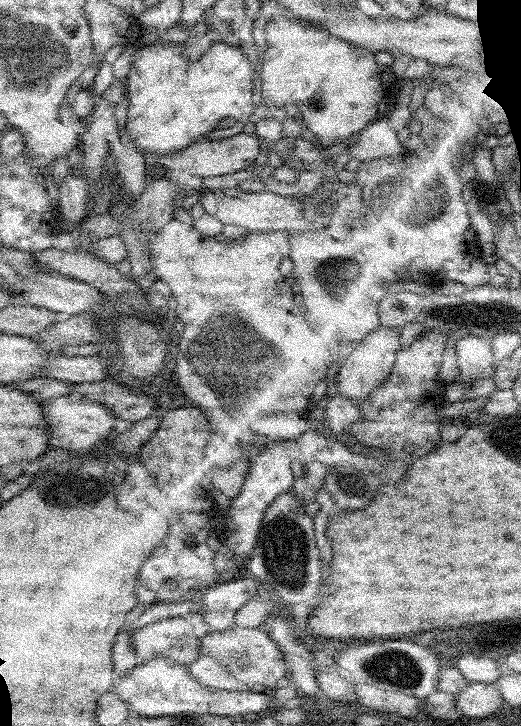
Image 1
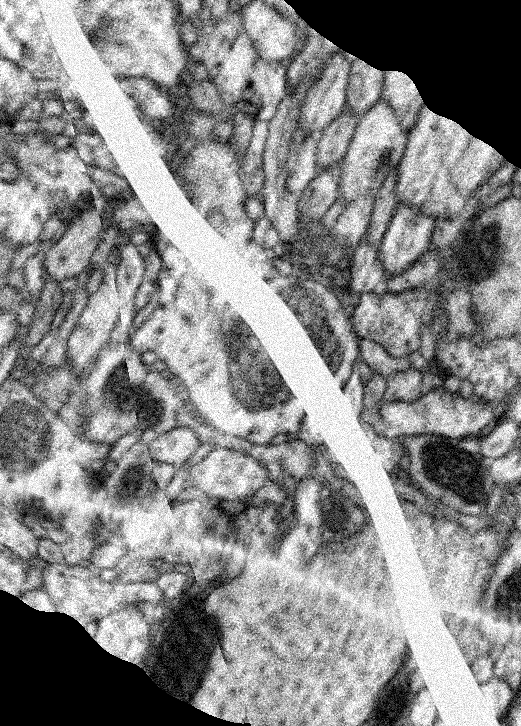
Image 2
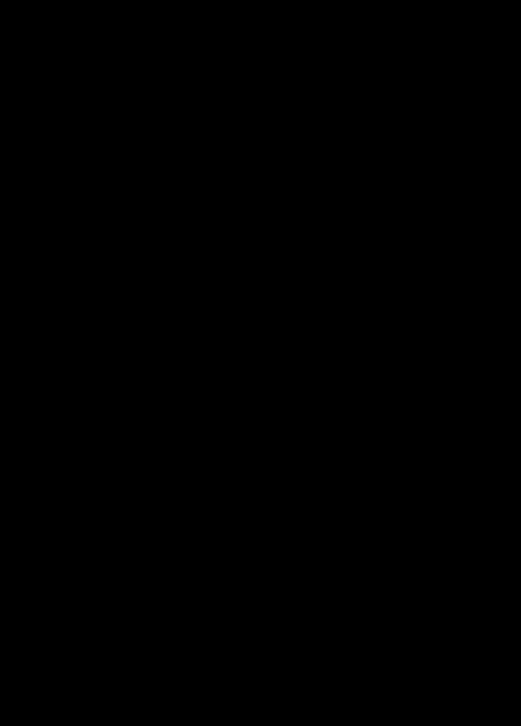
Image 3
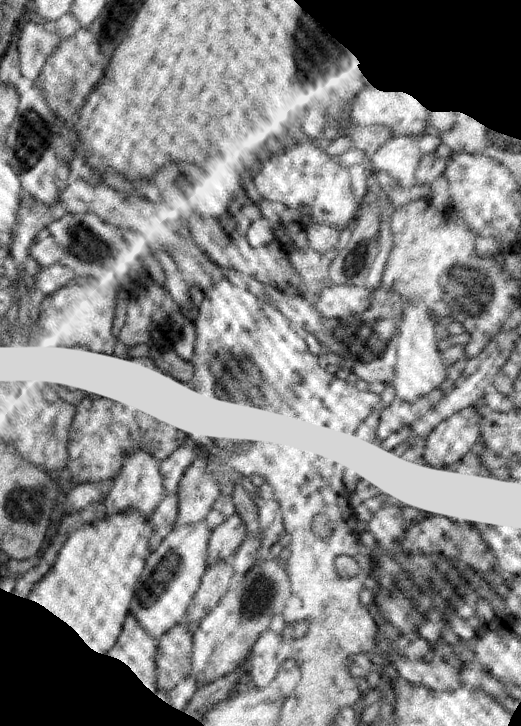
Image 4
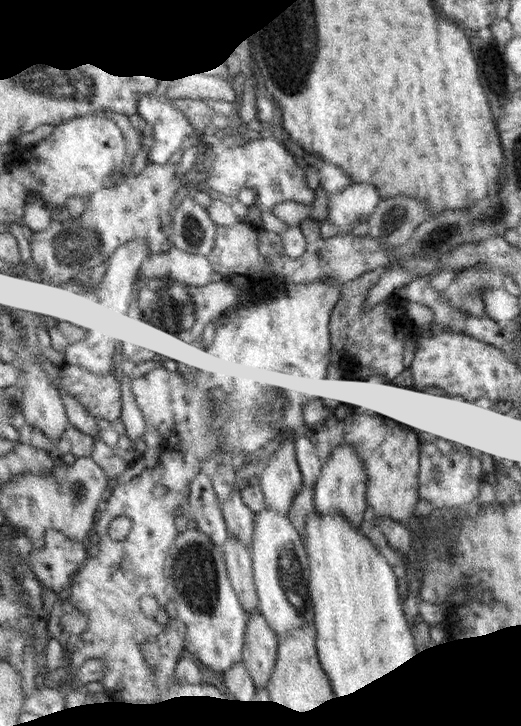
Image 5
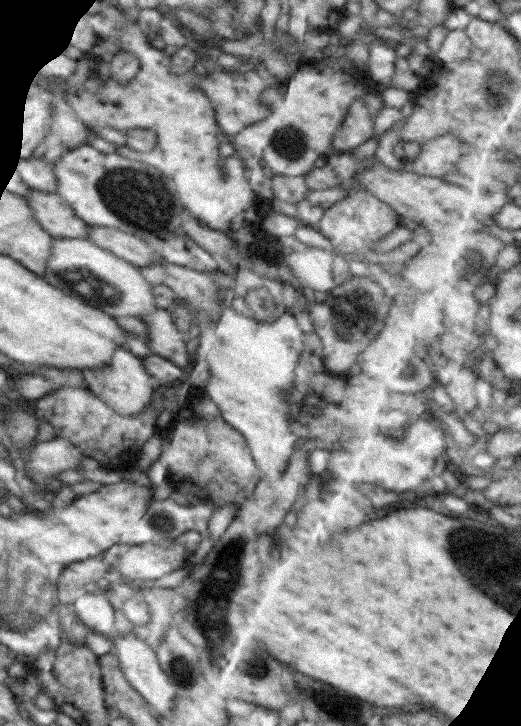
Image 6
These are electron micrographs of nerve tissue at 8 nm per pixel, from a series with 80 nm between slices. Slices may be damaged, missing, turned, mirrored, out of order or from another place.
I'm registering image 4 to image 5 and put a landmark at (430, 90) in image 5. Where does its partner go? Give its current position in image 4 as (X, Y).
(175, 43)

